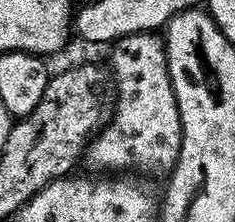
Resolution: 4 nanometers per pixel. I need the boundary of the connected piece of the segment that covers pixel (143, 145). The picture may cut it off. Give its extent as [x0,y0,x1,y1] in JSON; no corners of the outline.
[84,31,182,174]

